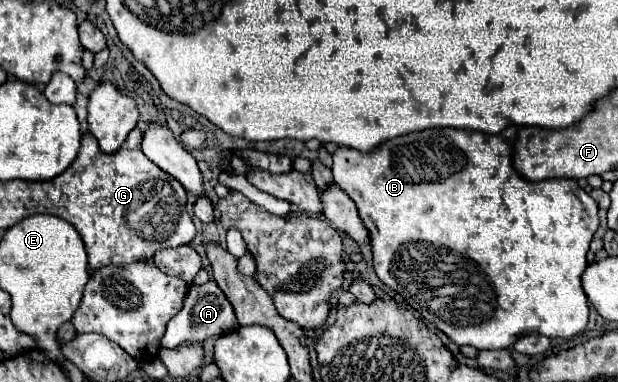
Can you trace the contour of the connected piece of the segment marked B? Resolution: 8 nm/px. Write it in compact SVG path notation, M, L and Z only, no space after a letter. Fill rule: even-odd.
M436 128L436 130L422 130L422 132L410 132L398 138L392 138L380 146L376 146L370 152L360 152L354 148L338 148L334 152L334 182L356 202L360 218L370 234L370 246L374 254L374 270L378 278L396 290L426 322L442 330L454 344L470 344L478 350L502 350L512 348L512 344L526 334L542 334L548 338L570 338L580 334L586 328L588 322L588 300L580 286L580 276L586 262L586 252L590 248L592 236L598 228L598 206L590 198L586 190L582 190L576 180L548 180L548 182L528 182L524 180L514 168L512 168L512 140L516 138L516 132L504 130L502 134L484 134L474 130L456 130L456 128ZM446 248L450 253L441 253Z

